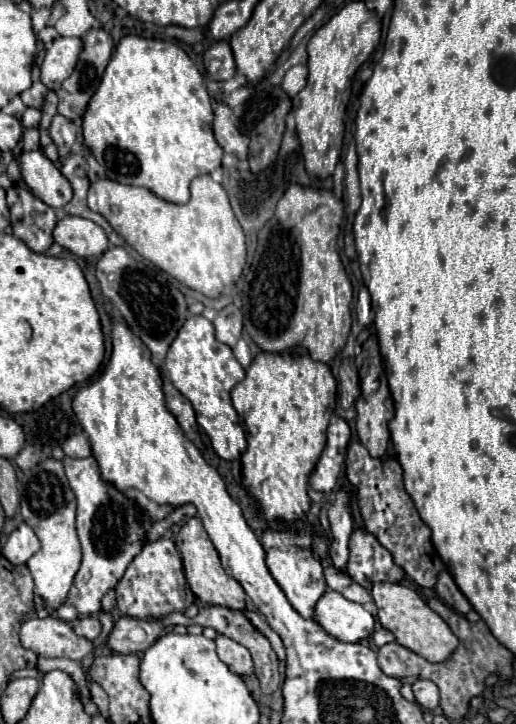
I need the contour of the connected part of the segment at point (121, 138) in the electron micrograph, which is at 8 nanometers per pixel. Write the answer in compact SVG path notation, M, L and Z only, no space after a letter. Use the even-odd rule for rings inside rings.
M124 36L84 112L82 132L110 180L142 186L168 202L186 204L190 182L222 164L224 150L212 134L212 120L204 78L182 48L164 40Z

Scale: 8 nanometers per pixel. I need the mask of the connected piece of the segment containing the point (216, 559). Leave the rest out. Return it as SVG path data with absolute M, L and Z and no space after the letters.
M198 516L194 518L188 518L178 536L180 540L176 540L176 546L182 554L182 562L184 562L184 574L186 574L186 580L192 588L192 592L198 596L198 600L206 602L206 604L218 604L218 606L226 606L226 608L232 608L232 610L242 610L244 608L244 598L246 598L246 592L244 588L238 584L238 580L234 580L232 576L228 576L220 564L220 556L212 544L212 540L208 538L204 526L202 526L202 520Z

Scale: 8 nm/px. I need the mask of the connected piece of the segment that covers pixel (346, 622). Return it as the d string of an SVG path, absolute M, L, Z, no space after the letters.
M326 592L316 604L320 626L342 642L358 642L374 632L376 620L362 604L344 598L340 592Z

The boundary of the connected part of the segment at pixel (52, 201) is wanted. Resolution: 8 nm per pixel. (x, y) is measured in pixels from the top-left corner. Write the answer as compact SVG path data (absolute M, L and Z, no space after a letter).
M20 152L18 164L22 170L22 180L32 190L36 198L52 208L62 208L72 198L70 182L58 172L58 168L40 152Z

